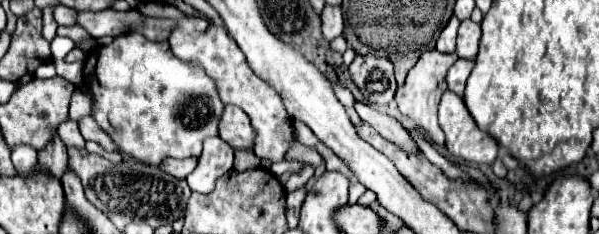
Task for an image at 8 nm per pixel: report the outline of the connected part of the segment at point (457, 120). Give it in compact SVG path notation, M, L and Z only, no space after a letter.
M445 91L439 103L439 125L447 137L447 153L455 161L491 165L497 157L497 143L471 119L463 99Z

